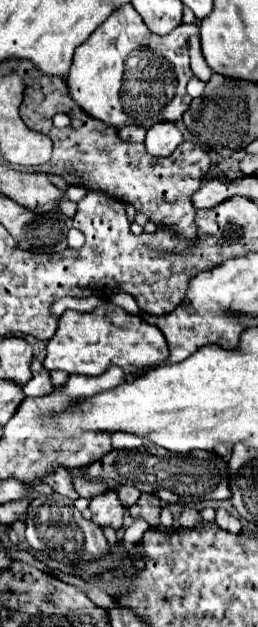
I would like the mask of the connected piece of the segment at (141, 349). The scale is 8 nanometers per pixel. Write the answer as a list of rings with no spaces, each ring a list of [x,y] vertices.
[[[104,302],[92,312],[84,314],[66,310],[58,320],[58,330],[48,342],[46,350],[48,354],[44,360],[44,368],[48,368],[48,372],[62,370],[70,376],[98,376],[104,374],[110,366],[124,368],[128,376],[138,376],[142,374],[142,370],[168,360],[168,344],[164,334],[156,326],[144,322],[134,314],[128,314],[112,302]]]

